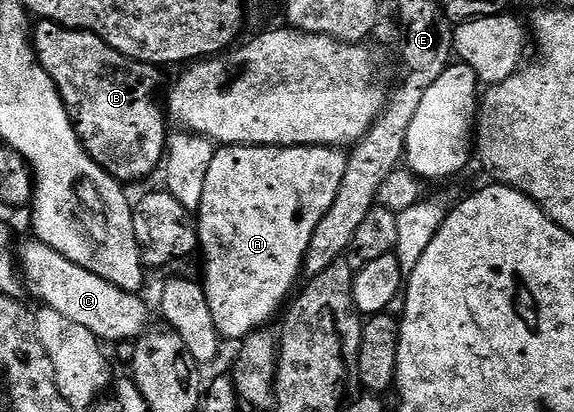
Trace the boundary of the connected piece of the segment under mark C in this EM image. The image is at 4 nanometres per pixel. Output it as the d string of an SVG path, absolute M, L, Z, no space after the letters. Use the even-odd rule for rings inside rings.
M30 241L20 250L18 247L17 262L26 285L27 282L31 285L32 292L43 301L40 303L46 309L69 316L73 324L89 328L89 332L93 332L96 338L109 344L138 339L148 329L147 306L139 294L130 294L101 280L101 276L93 276L93 272L73 264L61 256L61 252L49 248L44 242Z

